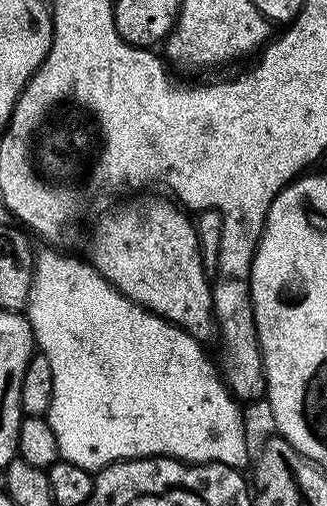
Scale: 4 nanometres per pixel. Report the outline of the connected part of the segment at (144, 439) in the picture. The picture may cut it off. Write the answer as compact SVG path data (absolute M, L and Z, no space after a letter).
M43 250L43 251L41 251L41 252L40 252L40 254L39 254L39 251L38 251L38 253L36 253L36 254L35 254L35 255L34 255L34 258L33 258L33 269L32 269L32 271L31 271L31 287L30 287L30 288L29 288L29 290L28 290L28 292L27 292L27 305L26 305L26 307L25 307L25 317L26 317L26 320L27 320L27 323L28 323L28 324L29 324L29 325L30 325L30 326L31 326L31 331L32 331L32 332L33 332L33 333L35 333L35 345L36 345L36 347L37 347L37 350L38 350L38 353L40 353L40 354L43 354L43 355L44 355L44 356L45 356L45 360L49 360L49 368L53 368L53 400L52 400L52 401L51 401L51 403L50 403L50 404L49 404L49 408L48 408L48 409L47 409L47 413L46 413L46 415L45 415L45 417L46 417L46 420L47 420L47 423L48 423L48 424L49 424L49 425L50 425L50 426L51 426L51 427L52 427L52 428L53 428L53 436L57 436L57 448L58 448L58 449L59 449L59 457L60 457L60 459L62 459L62 461L65 461L65 462L68 462L68 463L69 463L69 464L77 464L77 465L78 465L78 466L80 466L80 467L81 467L81 468L85 468L85 469L86 469L86 470L90 470L90 471L92 471L92 472L98 472L98 471L100 471L100 470L102 470L102 469L103 469L103 467L104 467L104 466L108 466L108 465L109 465L109 464L113 464L113 463L114 463L114 462L123 462L123 461L124 461L124 460L126 460L126 458L177 458L177 459L179 459L179 461L181 461L181 462L193 462L193 463L197 463L197 462L220 462L220 463L221 463L221 464L225 464L225 465L226 465L226 466L231 466L231 467L232 467L232 468L234 468L234 470L237 470L237 471L242 471L242 470L243 470L243 469L244 469L244 467L243 467L243 465L245 465L245 464L246 464L246 462L247 462L247 465L248 465L248 462L249 462L249 454L248 454L248 458L247 458L247 426L246 426L246 424L245 424L245 423L243 423L243 414L242 414L242 412L241 412L241 411L239 411L239 409L241 409L241 406L240 406L240 403L239 403L239 402L238 402L238 401L237 401L237 399L236 399L236 397L235 397L235 395L234 395L234 394L232 394L232 393L231 393L231 391L230 391L230 390L228 390L228 389L227 389L227 387L226 387L226 385L225 385L225 383L224 383L224 381L223 381L223 379L222 379L222 377L220 377L220 375L219 375L219 374L218 374L218 373L217 373L217 370L216 370L216 367L215 367L215 366L214 366L214 365L213 365L213 362L212 362L212 366L213 366L213 367L211 367L211 362L210 362L210 360L209 360L209 359L207 359L207 354L206 354L206 352L205 352L205 351L203 351L203 350L206 350L206 349L205 349L205 346L204 346L204 343L202 343L202 342L198 342L198 341L197 341L197 340L196 340L196 339L195 339L195 338L194 338L194 337L193 337L193 336L189 336L189 335L188 335L188 334L187 334L187 333L185 333L185 332L184 332L184 331L183 331L183 330L182 330L182 329L181 329L181 327L180 327L180 326L174 326L174 325L173 325L173 323L171 323L171 322L167 322L167 321L166 321L166 320L164 320L164 318L163 318L163 317L161 317L161 315L159 315L159 314L154 314L154 312L152 312L152 310L146 310L146 308L145 308L145 307L143 307L143 306L138 306L138 304L136 304L136 302L134 302L134 301L133 301L133 300L129 300L129 299L128 299L128 298L126 298L126 297L125 297L125 296L124 296L124 295L123 295L123 293L121 293L121 291L120 291L120 290L119 290L119 289L118 289L118 288L116 288L116 286L110 286L110 285L109 285L109 283L108 283L108 282L107 282L107 281L105 281L105 280L104 280L104 279L103 279L103 277L101 277L101 276L100 276L100 275L99 275L99 273L97 273L97 272L96 272L96 270L95 270L95 268L94 268L94 266L92 266L92 265L90 265L90 264L88 264L88 263L87 263L87 262L86 262L86 261L83 261L83 262L77 262L77 261L76 261L76 260L75 260L75 259L73 259L73 258L62 258L62 256L61 256L61 255L59 255L59 254L54 254L54 252L53 252L53 251L51 251L51 250Z

